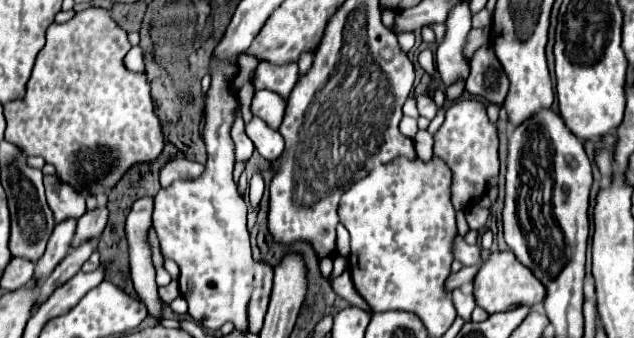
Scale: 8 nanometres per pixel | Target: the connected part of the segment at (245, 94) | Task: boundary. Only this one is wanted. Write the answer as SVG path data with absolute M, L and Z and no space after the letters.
M246 78L246 82L243 82L243 87L240 87L238 91L239 100L241 102L241 112L243 115L243 120L245 124L249 123L249 120L252 118L252 114L250 112L250 105L252 102L252 98L255 92L251 86L251 78Z

